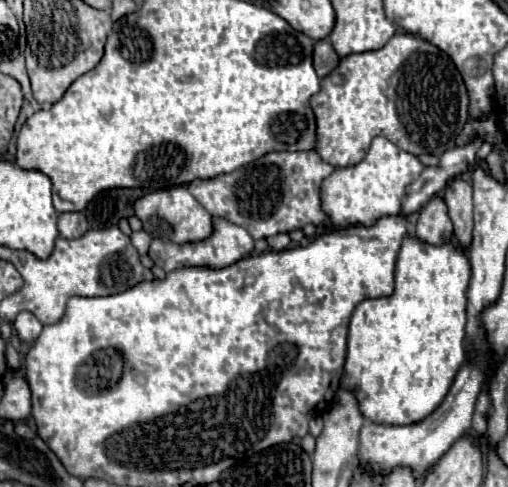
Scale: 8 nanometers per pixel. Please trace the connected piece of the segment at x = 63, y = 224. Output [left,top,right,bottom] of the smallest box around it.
[57,212,89,240]

